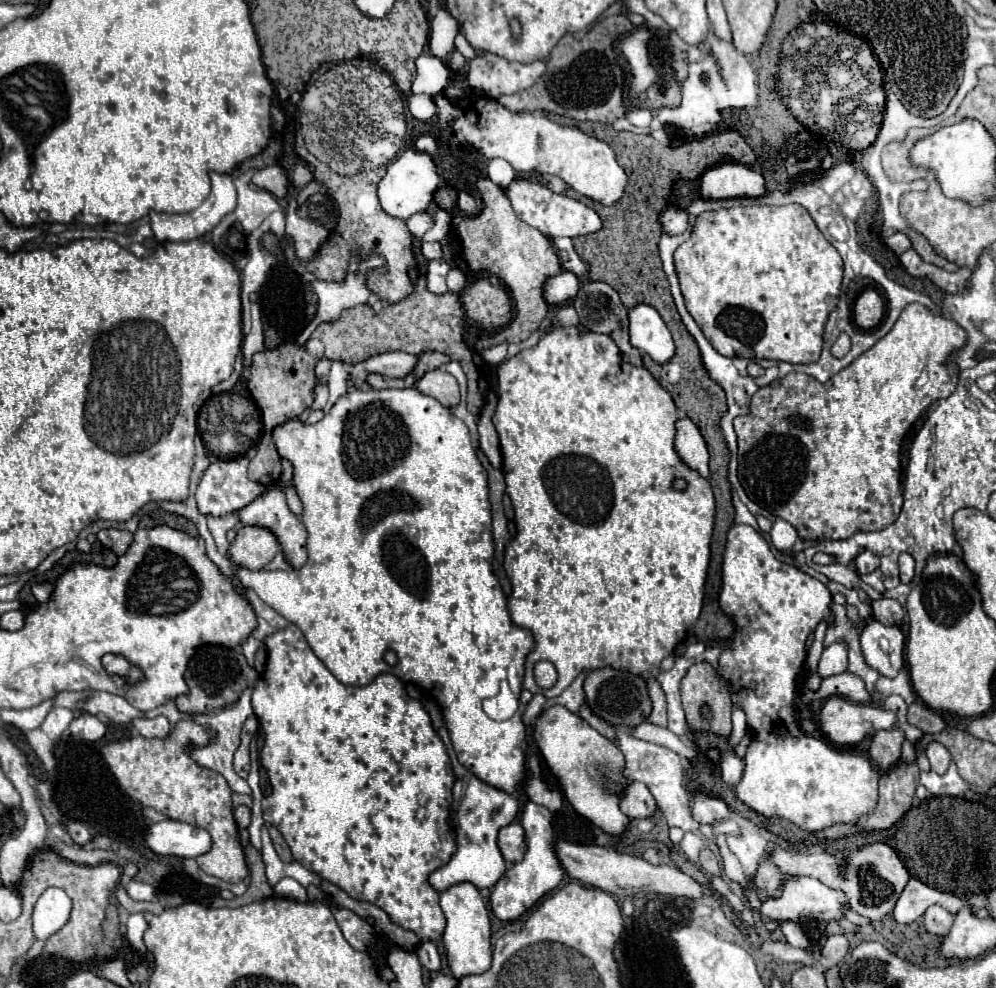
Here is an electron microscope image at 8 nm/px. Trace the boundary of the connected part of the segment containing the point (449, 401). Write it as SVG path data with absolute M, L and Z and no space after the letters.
M442 368L426 372L418 382L416 388L426 394L436 398L440 404L444 404L446 408L454 408L460 402L460 392L458 392L458 382L452 374L444 372Z

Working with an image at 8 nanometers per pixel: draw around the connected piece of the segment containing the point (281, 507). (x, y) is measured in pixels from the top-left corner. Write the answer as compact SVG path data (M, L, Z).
M274 486L266 488L264 494L260 494L250 506L246 506L246 508L242 508L242 510L238 512L238 518L240 518L246 526L262 526L262 528L268 528L268 530L276 536L276 540L278 540L278 544L280 544L280 548L282 548L282 552L284 552L286 562L288 562L292 568L302 568L302 566L304 566L304 562L306 562L306 558L308 558L308 556L306 556L306 528L304 528L304 524L290 512L290 508L288 508L288 504L286 504L284 492L280 492L280 490L274 488Z

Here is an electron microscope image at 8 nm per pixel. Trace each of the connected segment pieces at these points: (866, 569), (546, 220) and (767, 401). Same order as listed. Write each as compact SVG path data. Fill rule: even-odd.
M864 550L856 560L854 560L854 566L856 566L856 574L870 574L874 572L878 566L880 566L880 558L870 552L870 550Z
M514 178L510 182L510 186L506 188L506 196L512 202L514 212L518 214L520 220L524 220L526 224L542 230L548 238L556 238L556 236L582 236L582 234L592 234L598 232L602 228L602 222L598 218L598 214L584 206L578 200L572 200L564 194L556 194L552 190L548 190L546 186L538 184L536 180L524 180L524 178Z
M908 304L902 310L900 318L896 320L894 328L884 338L880 338L868 352L864 352L860 358L856 358L850 366L846 366L844 370L834 374L826 384L818 382L816 378L812 378L808 374L790 372L780 382L758 388L758 392L754 394L754 398L750 402L750 412L746 416L738 416L734 420L734 428L736 428L736 434L738 434L738 448L740 448L738 478L740 478L746 494L758 506L766 508L776 518L784 518L786 522L790 522L796 528L798 536L804 538L804 540L846 540L846 538L850 538L850 534L856 534L858 530L864 530L864 532L884 530L888 524L892 524L898 518L900 508L902 508L902 492L900 492L900 444L902 444L902 438L926 408L930 408L940 398L948 398L956 390L960 370L958 370L958 366L956 366L956 362L952 360L950 354L954 354L958 348L962 348L966 344L966 338L968 336L964 332L964 328L958 322L946 318L942 310L930 310L926 306ZM924 368L928 368L928 382L924 386L916 386L916 380L920 378ZM794 416L810 420L812 428L808 428L808 430L798 428L794 422L790 422L790 418L794 418Z

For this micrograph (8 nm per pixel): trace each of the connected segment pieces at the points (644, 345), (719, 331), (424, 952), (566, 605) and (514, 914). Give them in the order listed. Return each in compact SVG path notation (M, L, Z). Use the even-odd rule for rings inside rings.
M648 304L630 308L630 344L648 354L656 364L674 356L674 342L662 316Z
M750 206L702 212L692 226L690 240L676 250L674 262L690 316L722 356L768 358L792 364L808 364L820 358L824 326L838 304L844 264L804 206Z
M422 942L418 946L418 958L420 964L429 971L438 972L441 969L441 955L432 942Z
M556 328L548 332L534 348L524 350L512 360L506 360L498 366L498 404L496 404L492 422L500 438L502 472L506 478L506 492L512 498L516 528L518 528L516 536L510 540L504 552L504 570L512 582L512 592L514 592L514 596L510 594L508 598L508 610L516 626L528 628L534 634L536 646L526 656L526 674L524 674L524 688L530 690L532 694L544 694L546 698L554 698L566 686L570 686L570 682L580 672L612 666L616 670L628 670L632 674L638 674L646 680L648 694L654 706L648 722L656 726L666 726L666 696L658 682L660 662L666 656L674 654L674 648L688 636L692 624L700 616L702 600L704 600L704 582L706 582L706 572L710 562L714 514L716 514L714 492L710 482L698 476L694 470L690 470L674 450L676 420L678 420L678 408L674 406L672 396L666 392L666 388L646 368L638 368L622 362L618 346L612 342L612 338L606 338L604 334L594 334L580 328ZM676 478L686 480L688 486L684 490L676 490L674 488ZM538 660L548 660L558 670L558 682L548 690L542 690L532 678L532 666Z
M528 802L520 824L524 828L526 834L526 854L524 860L514 864L510 870L506 870L506 874L496 882L492 894L490 894L490 906L494 916L498 916L500 920L508 922L508 920L516 920L522 912L530 910L544 894L552 892L564 878L564 868L558 860L556 854L556 842L554 842L554 830L552 830L552 814L548 808L538 806L534 802Z

